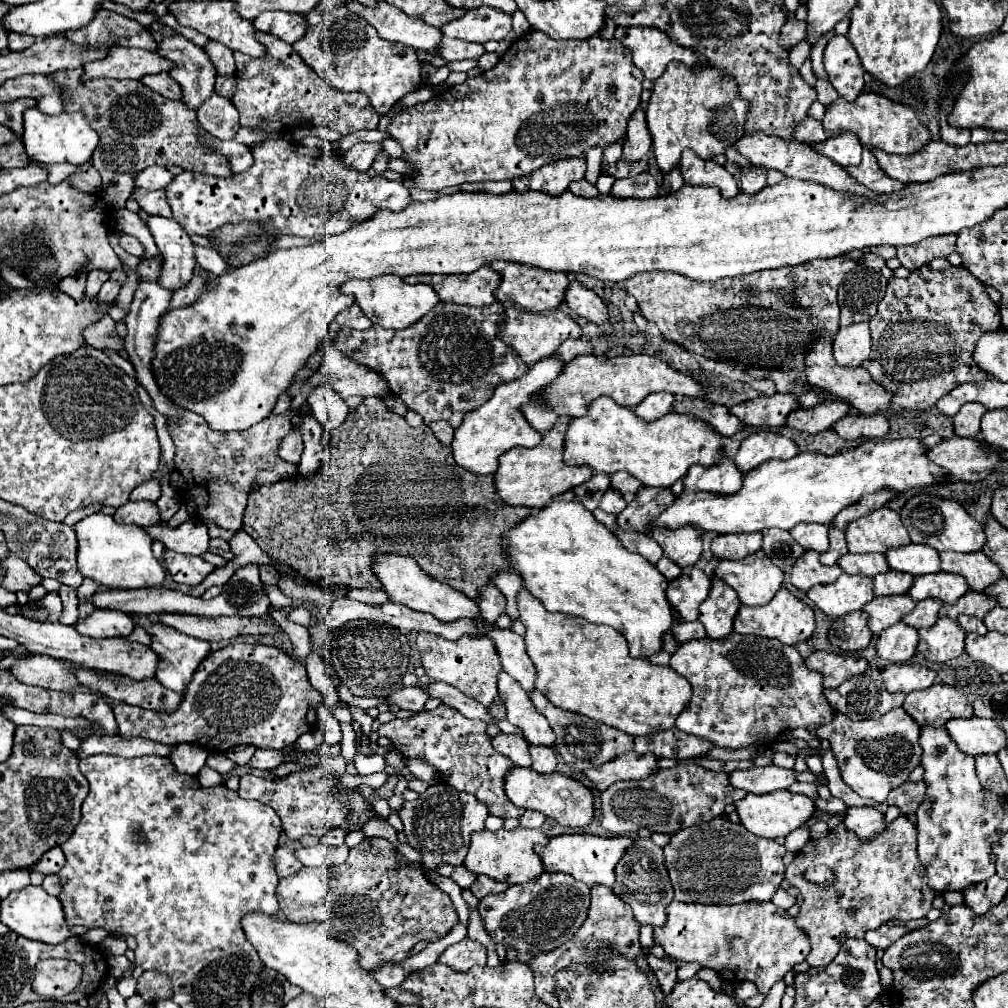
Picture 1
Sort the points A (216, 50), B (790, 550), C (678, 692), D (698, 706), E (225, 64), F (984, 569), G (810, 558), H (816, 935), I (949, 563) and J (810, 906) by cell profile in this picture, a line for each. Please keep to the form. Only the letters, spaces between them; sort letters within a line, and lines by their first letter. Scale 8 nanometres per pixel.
A E
B
C
D
F I
G
H J

